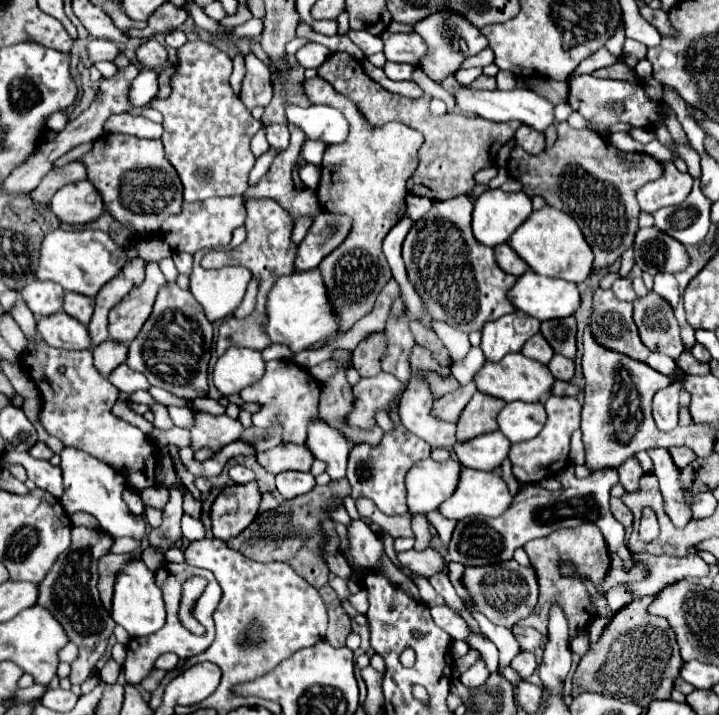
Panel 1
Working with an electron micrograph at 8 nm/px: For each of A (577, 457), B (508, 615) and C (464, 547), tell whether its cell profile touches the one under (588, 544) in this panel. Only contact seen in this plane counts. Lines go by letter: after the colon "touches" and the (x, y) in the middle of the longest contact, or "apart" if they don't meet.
A: apart
B: touches (538, 594)
C: touches (574, 527)

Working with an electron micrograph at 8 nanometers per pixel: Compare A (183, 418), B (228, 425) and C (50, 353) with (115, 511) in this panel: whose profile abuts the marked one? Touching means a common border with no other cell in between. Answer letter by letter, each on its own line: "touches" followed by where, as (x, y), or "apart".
A: apart
B: apart
C: touches (101, 461)

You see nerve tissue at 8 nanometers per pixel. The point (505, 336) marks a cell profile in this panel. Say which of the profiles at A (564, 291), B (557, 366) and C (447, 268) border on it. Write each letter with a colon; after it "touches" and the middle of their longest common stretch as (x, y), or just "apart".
A: touches (529, 315)
B: apart
C: touches (497, 318)

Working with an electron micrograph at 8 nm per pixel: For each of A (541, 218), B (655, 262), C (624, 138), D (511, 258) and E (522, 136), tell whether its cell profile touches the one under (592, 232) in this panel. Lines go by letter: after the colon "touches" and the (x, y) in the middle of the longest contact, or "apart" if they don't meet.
A: touches (579, 229)
B: touches (634, 237)
C: touches (622, 149)
D: apart
E: touches (527, 151)

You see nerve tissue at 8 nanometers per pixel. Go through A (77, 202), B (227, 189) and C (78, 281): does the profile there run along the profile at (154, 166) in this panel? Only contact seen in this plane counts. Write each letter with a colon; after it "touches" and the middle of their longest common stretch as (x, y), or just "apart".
A: touches (98, 192)
B: touches (174, 168)
C: touches (152, 235)

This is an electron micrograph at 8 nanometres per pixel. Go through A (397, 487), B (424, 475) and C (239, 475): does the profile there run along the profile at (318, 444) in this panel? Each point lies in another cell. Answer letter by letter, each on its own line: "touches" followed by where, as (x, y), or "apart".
A: touches (347, 460)
B: apart
C: apart

